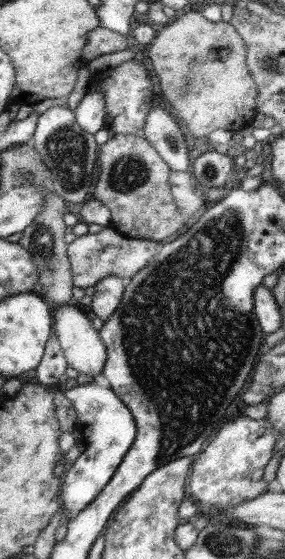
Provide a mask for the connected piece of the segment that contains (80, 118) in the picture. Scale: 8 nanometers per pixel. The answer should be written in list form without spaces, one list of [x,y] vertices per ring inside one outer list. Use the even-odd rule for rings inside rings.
[[[91,88],[73,110],[78,125],[94,135],[105,125],[106,107],[103,95],[105,91],[102,88]]]

